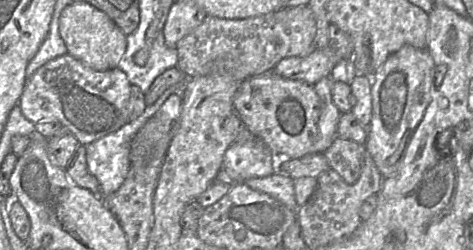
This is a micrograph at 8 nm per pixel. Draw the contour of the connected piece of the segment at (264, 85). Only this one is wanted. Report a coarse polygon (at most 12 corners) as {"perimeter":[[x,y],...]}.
{"perimeter":[[270,71],[241,82],[234,108],[277,158],[313,154],[320,100]]}

